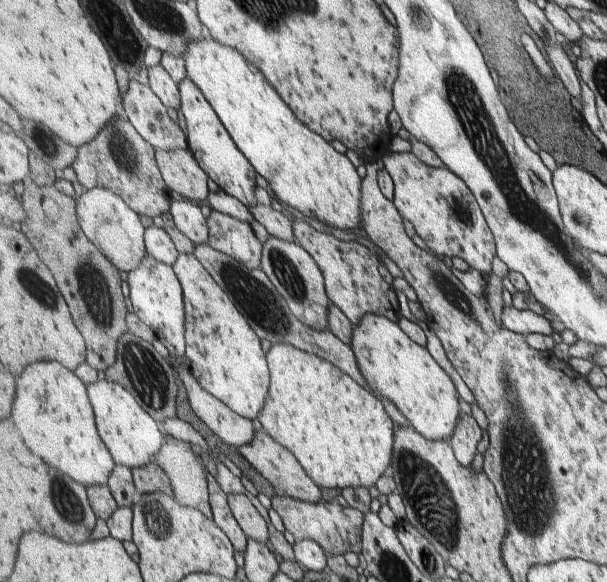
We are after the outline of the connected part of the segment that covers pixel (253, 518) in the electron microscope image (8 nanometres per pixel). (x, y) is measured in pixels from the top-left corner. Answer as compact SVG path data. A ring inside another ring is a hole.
M230 494L229 504L247 537L262 542L272 549L268 519L260 515L256 505L248 500L248 495Z

